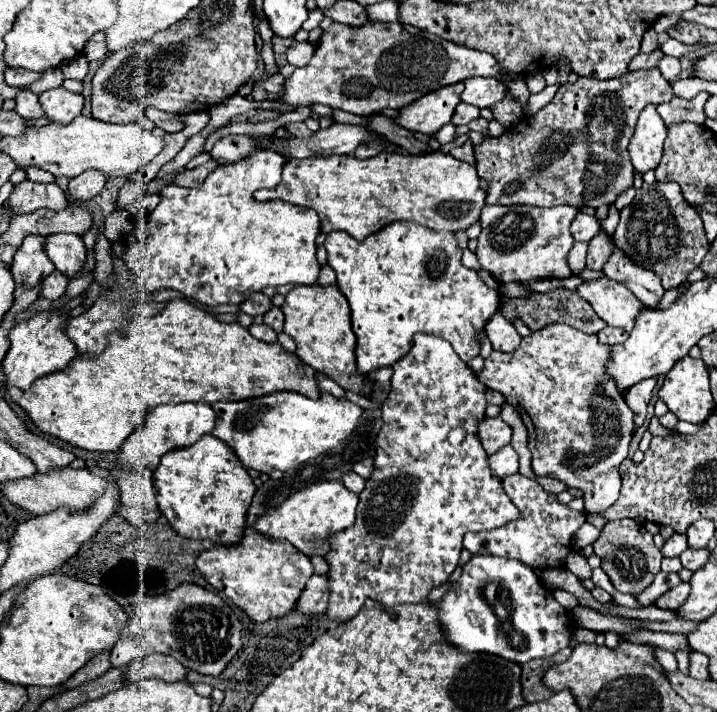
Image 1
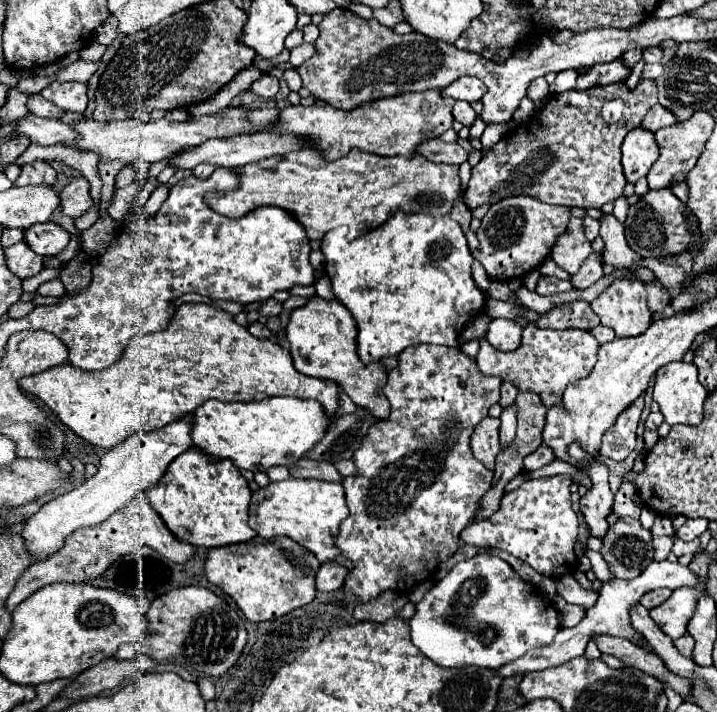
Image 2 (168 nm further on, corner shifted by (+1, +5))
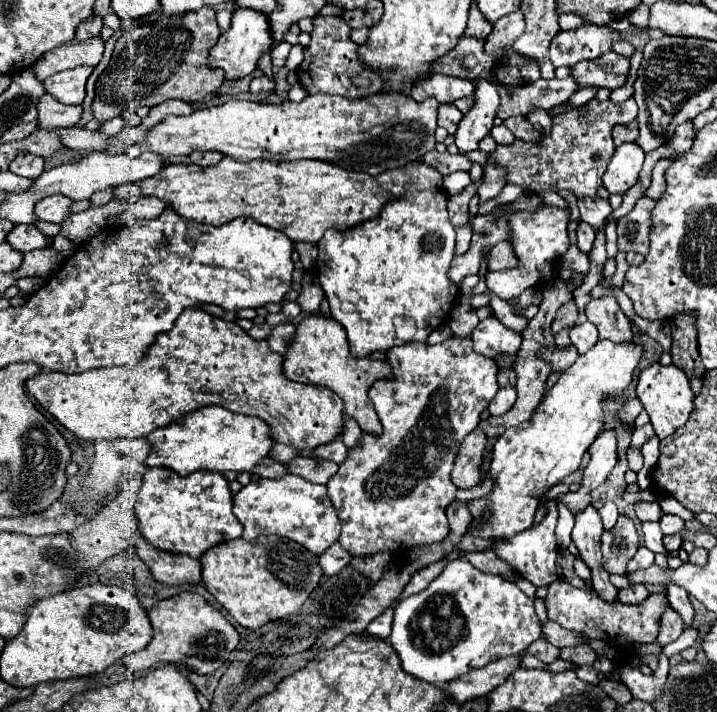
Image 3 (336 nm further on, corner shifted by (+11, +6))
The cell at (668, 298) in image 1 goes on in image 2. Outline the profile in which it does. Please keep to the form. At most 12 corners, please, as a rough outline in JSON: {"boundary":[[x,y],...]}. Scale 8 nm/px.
{"boundary":[[615,279],[593,311],[617,337],[653,321],[641,279]]}

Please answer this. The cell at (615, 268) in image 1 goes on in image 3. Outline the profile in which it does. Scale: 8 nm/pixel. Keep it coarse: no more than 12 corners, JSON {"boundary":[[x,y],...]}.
{"boundary":[[579,198],[581,220],[595,230],[611,214],[603,198]]}

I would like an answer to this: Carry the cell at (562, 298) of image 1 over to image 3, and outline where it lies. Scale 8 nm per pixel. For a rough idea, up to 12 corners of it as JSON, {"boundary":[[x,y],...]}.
{"boundary":[[573,300],[557,310],[553,332],[567,328],[577,320],[577,306]]}

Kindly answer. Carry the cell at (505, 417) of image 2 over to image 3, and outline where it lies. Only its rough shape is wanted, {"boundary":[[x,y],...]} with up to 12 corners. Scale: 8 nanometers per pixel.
{"boundary":[[515,386],[499,388],[489,412],[505,414],[517,398]]}

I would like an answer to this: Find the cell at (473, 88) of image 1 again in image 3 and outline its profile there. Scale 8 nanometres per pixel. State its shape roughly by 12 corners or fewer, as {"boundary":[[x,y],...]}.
{"boundary":[[431,74],[413,86],[417,102],[453,104],[471,96],[469,80]]}

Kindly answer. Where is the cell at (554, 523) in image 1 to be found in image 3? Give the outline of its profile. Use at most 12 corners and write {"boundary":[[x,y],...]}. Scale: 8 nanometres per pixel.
{"boundary":[[547,504],[539,528],[495,544],[533,586],[555,582],[557,506]]}

